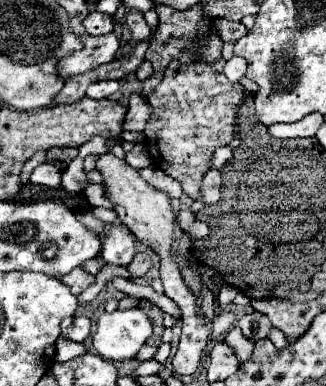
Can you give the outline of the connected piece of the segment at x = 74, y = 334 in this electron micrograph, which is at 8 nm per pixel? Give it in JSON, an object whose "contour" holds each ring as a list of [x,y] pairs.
{"contour":[[[76,315],[64,335],[76,343],[82,343],[90,335],[90,319],[86,315]]]}

